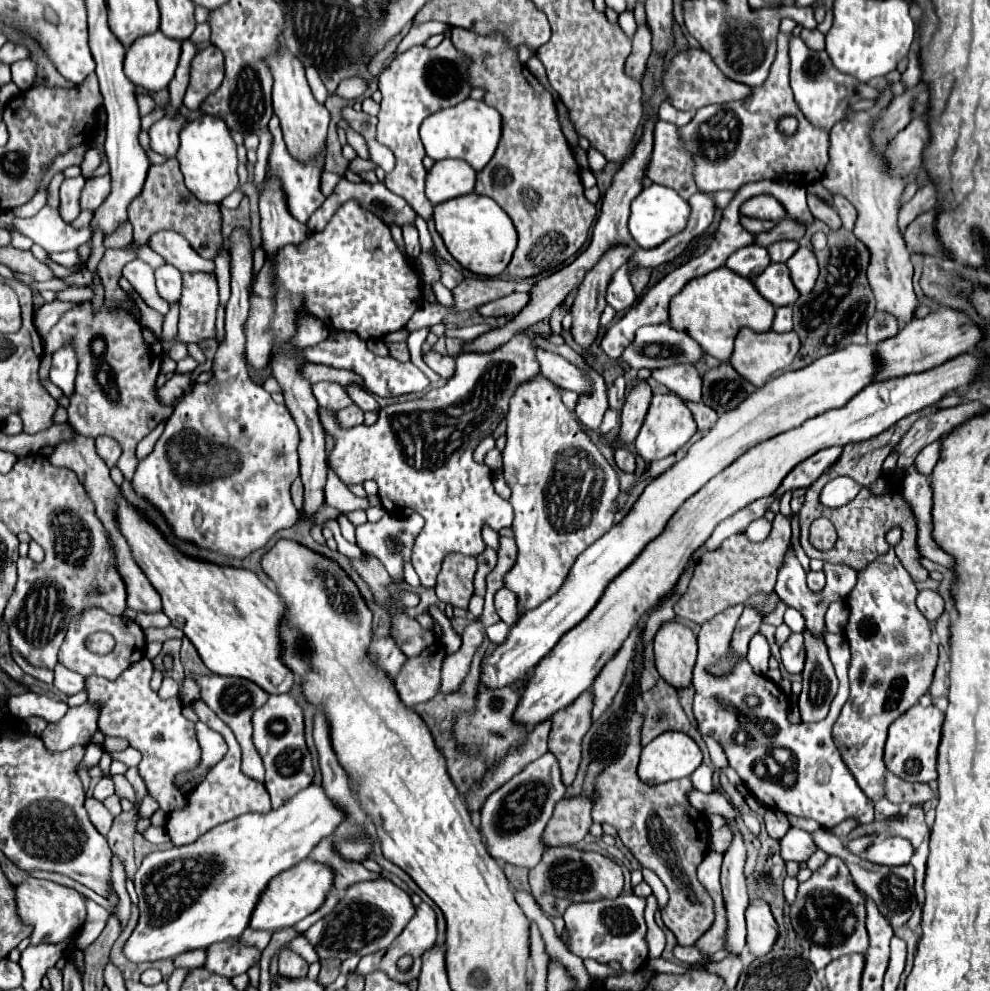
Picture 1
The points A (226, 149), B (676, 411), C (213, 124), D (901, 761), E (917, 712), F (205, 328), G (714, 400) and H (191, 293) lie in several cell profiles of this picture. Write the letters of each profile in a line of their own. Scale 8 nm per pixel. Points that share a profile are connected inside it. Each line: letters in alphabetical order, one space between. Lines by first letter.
A C
B
D E
F H
G

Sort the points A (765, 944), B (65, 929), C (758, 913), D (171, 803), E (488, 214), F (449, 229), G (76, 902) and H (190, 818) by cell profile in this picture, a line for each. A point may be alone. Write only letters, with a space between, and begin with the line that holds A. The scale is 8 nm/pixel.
A C
B G
D
E F
H

